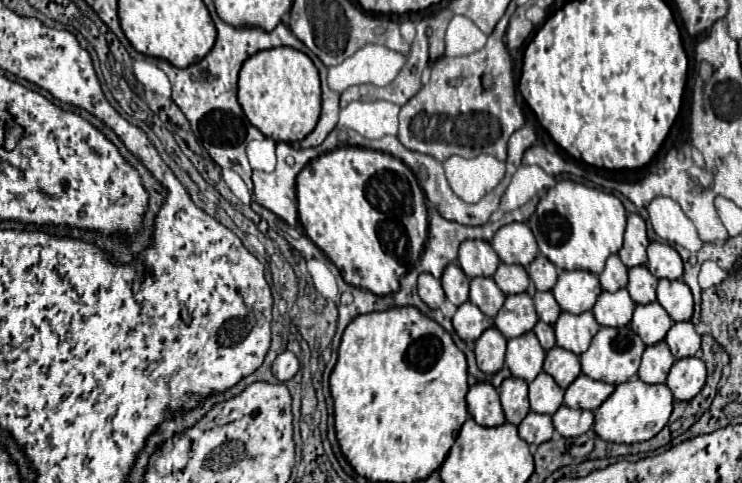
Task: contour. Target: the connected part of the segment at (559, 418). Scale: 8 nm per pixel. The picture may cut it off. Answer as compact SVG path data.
M562 404L556 414L552 416L554 428L564 436L564 438L576 438L584 432L588 432L594 424L594 412L590 410L574 410Z

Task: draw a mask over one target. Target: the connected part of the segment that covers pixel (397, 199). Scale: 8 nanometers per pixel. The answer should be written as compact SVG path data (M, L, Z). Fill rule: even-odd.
M338 146L300 170L296 200L304 234L336 264L348 284L386 296L396 292L400 278L418 264L428 234L428 210L422 188L400 158L360 146Z

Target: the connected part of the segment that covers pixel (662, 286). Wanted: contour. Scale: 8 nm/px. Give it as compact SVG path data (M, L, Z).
M662 278L658 282L658 302L674 322L684 322L692 318L692 310L694 310L692 292L682 280Z

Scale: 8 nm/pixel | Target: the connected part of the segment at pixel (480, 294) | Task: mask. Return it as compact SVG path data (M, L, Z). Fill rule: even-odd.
M478 276L470 280L470 302L474 302L488 318L494 318L504 304L504 292L492 278Z

